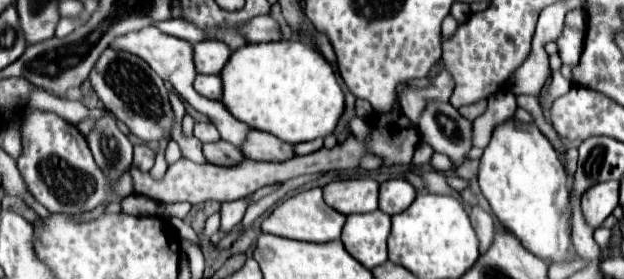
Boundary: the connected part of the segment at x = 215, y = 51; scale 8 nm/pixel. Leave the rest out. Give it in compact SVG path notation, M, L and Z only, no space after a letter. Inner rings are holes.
M199 41L193 45L193 63L197 73L219 75L231 51L221 41Z

